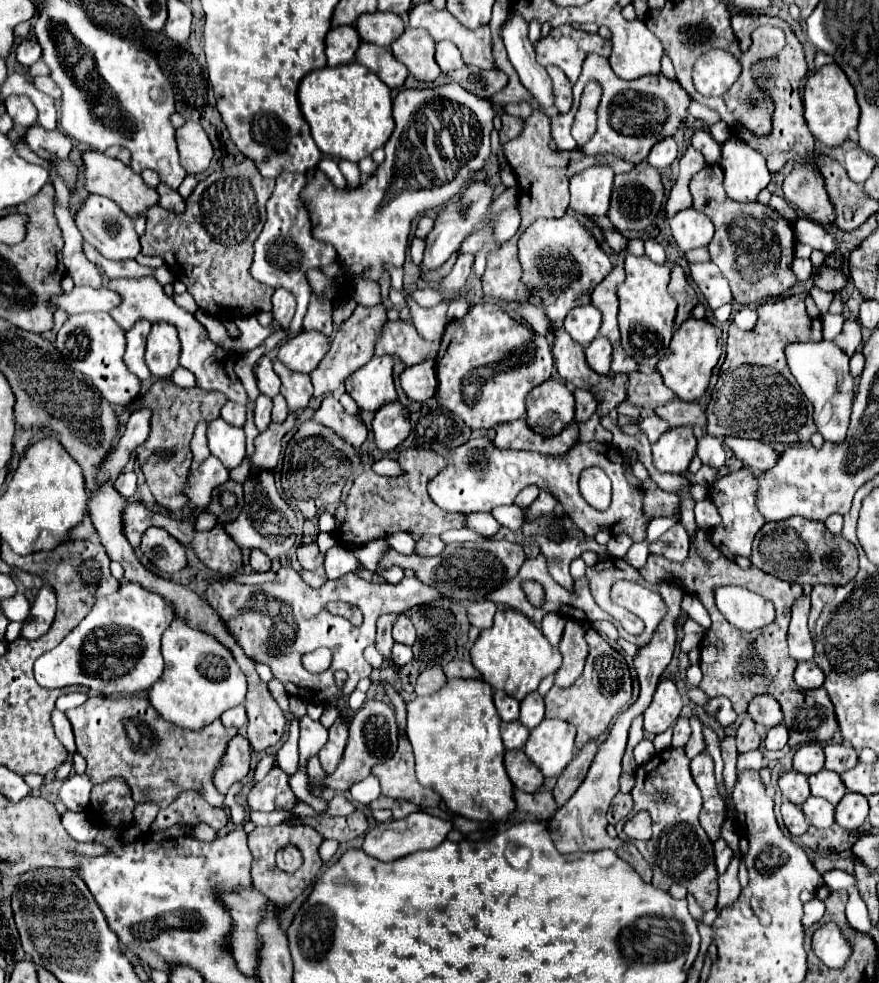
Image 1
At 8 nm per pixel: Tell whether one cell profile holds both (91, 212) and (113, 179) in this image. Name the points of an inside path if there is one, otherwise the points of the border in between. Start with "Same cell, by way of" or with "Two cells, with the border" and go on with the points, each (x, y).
Two cells, with the border (90, 194), (101, 195), (111, 199), (130, 219), (135, 220)

